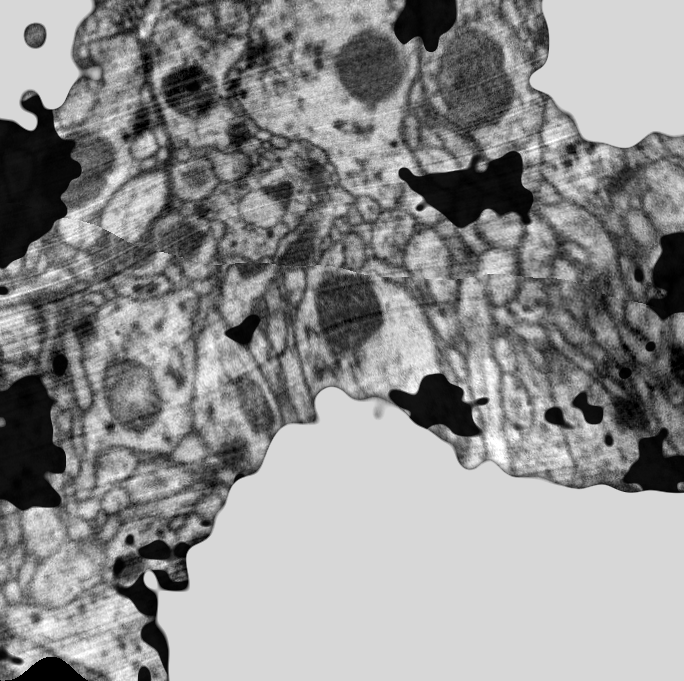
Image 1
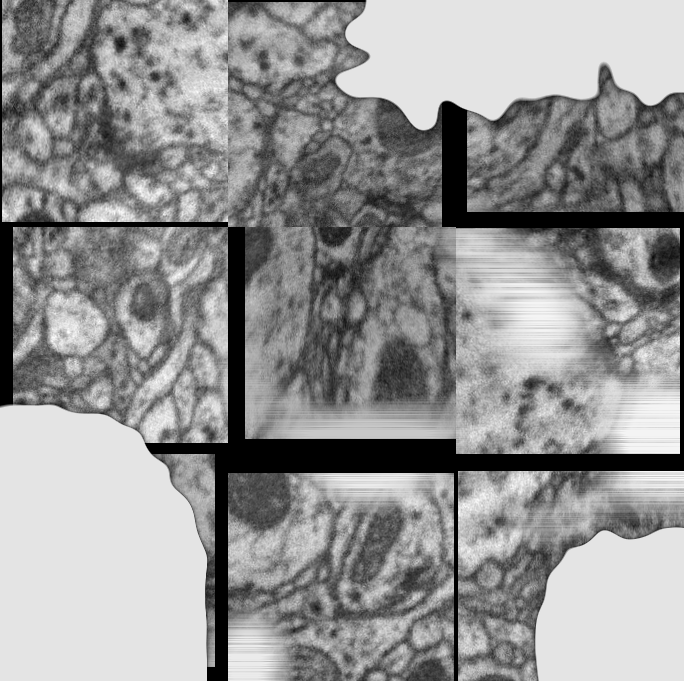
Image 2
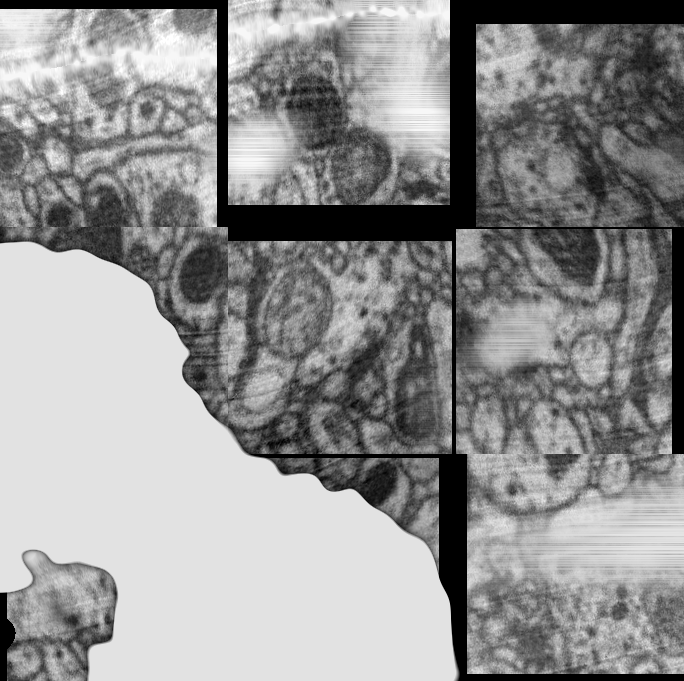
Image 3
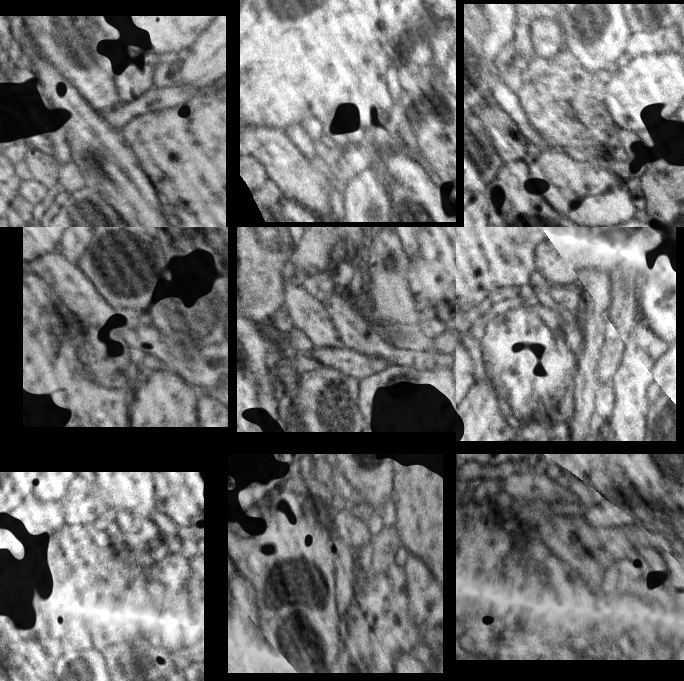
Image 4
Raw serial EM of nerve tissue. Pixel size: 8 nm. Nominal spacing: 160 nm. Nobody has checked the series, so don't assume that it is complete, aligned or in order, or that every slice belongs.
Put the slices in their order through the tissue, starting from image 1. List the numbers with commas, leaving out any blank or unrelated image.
1, 2, 3, 4

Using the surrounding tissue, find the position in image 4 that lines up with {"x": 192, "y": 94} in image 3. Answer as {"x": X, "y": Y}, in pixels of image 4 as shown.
{"x": 197, "y": 53}

